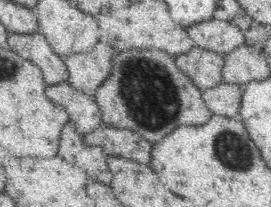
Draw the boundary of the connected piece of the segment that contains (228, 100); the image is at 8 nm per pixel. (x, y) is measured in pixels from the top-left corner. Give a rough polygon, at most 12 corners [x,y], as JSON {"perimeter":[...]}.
{"perimeter":[[221,82],[201,92],[215,115],[236,117],[243,86]]}

